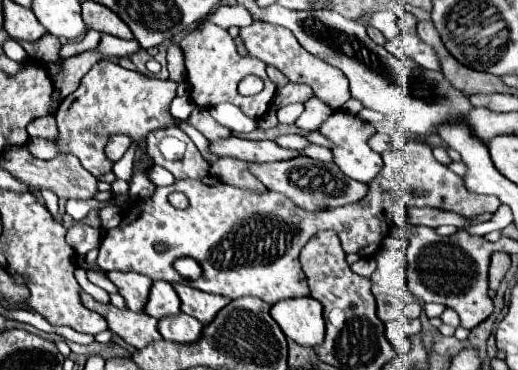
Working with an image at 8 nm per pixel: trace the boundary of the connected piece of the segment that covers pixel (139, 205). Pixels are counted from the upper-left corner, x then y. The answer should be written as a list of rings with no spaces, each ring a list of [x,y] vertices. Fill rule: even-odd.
[[[409,141],[403,149],[385,151],[381,157],[383,157],[385,165],[383,165],[381,173],[369,183],[369,193],[361,201],[357,201],[353,205],[337,207],[337,209],[315,211],[315,213],[307,213],[307,211],[295,207],[293,201],[281,193],[275,193],[275,191],[249,193],[245,189],[237,189],[237,187],[231,187],[227,183],[221,183],[215,177],[205,177],[201,181],[185,179],[185,181],[175,181],[169,187],[157,187],[153,197],[131,201],[129,207],[121,215],[121,225],[115,229],[109,229],[105,233],[105,237],[101,241],[101,255],[99,255],[101,269],[105,269],[105,271],[135,271],[135,273],[147,275],[153,281],[163,279],[169,283],[189,283],[195,289],[201,289],[205,293],[217,293],[217,295],[225,295],[231,299],[253,295],[253,297],[259,297],[259,299],[267,301],[269,305],[273,305],[281,299],[295,299],[295,297],[309,295],[309,285],[307,285],[305,273],[301,271],[301,265],[299,265],[299,253],[301,253],[301,247],[305,247],[305,243],[317,231],[323,231],[323,229],[335,231],[341,239],[345,253],[373,257],[381,249],[381,243],[389,233],[387,219],[385,219],[385,207],[383,207],[383,199],[387,195],[395,195],[395,193],[407,191],[407,189],[409,189],[409,195],[413,191],[421,191],[423,193],[421,197],[427,197],[427,207],[455,211],[463,217],[495,213],[501,205],[501,201],[497,197],[469,195],[469,191],[465,191],[463,179],[459,175],[455,175],[449,167],[437,163],[433,159],[431,147],[425,143]],[[171,191],[181,191],[189,199],[189,207],[187,209],[173,207],[167,199]],[[157,245],[165,245],[167,249],[157,251]],[[183,255],[193,257],[201,263],[203,275],[197,281],[187,281],[173,269],[173,261],[177,257],[183,257]]]

